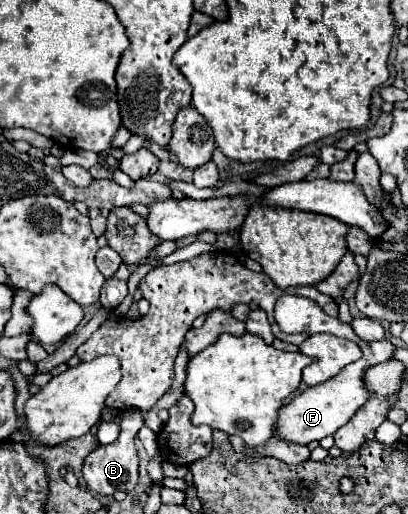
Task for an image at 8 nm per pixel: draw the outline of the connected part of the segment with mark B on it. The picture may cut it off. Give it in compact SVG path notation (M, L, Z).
M125 409L123 411L123 421L121 421L121 435L115 443L111 445L99 445L95 451L91 451L85 457L83 463L83 479L87 483L87 489L95 491L97 495L113 495L115 491L131 491L137 485L137 467L139 467L139 457L137 449L133 445L133 439L137 431L143 425L143 415L139 409Z

